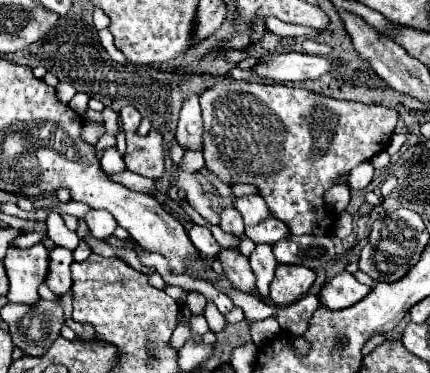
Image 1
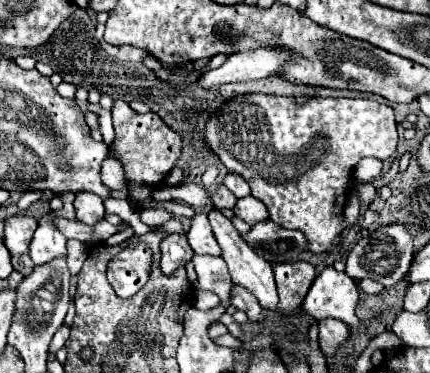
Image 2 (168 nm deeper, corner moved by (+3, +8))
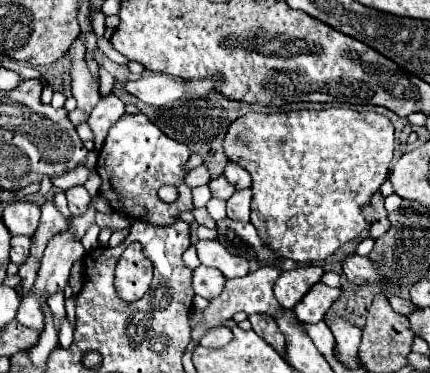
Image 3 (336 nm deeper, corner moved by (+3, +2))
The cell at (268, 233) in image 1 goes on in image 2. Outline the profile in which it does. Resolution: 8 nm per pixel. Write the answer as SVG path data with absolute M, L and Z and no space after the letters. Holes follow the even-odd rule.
M253 196L239 198L233 212L235 212L235 216L243 218L247 224L257 224L257 222L267 220L267 208Z

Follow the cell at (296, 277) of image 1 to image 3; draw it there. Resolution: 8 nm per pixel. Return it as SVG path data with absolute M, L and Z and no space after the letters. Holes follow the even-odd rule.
M307 266L281 272L275 282L277 302L283 308L295 308L301 302L301 298L309 292L309 288L321 280L321 274L323 274L321 266Z

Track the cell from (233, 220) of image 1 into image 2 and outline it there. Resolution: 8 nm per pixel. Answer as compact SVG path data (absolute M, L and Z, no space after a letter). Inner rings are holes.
M223 184L211 194L211 198L213 198L213 202L215 202L217 208L229 208L229 210L235 206L235 200L237 200Z

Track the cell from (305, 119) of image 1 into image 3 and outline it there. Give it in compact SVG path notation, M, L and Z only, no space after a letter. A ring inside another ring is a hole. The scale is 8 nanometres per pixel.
M345 108L289 110L273 114L247 112L231 122L223 140L225 156L245 168L253 178L251 224L269 246L275 246L283 258L291 258L295 262L325 260L339 246L353 240L367 228L361 208L387 180L393 146L393 124L387 116Z

